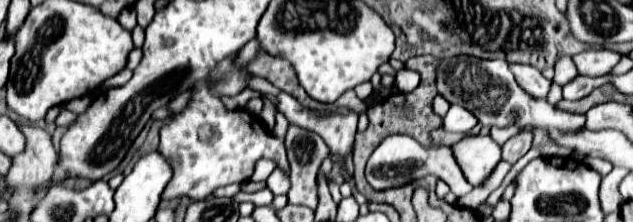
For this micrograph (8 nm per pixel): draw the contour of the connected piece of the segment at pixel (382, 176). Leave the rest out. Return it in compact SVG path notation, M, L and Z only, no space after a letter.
M391 134L387 136L371 154L369 162L367 162L367 182L375 188L375 190L387 190L387 188L395 188L395 186L403 186L405 182L423 178L435 174L439 176L443 182L449 184L451 192L455 196L465 196L473 190L473 186L467 182L467 178L461 174L461 168L453 156L453 150L449 146L441 146L441 148L423 148L417 140L405 136L405 134Z

